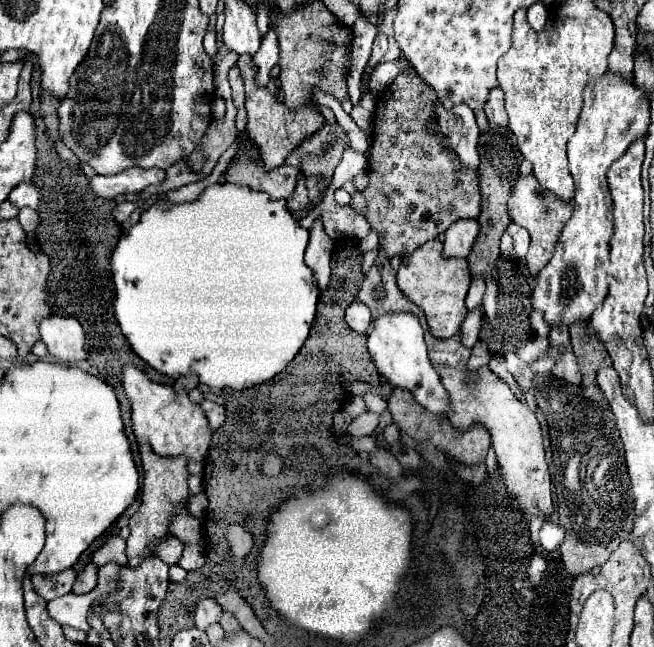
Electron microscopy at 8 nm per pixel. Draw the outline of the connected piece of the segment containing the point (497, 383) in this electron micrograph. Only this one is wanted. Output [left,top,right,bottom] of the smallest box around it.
[435,364,553,520]

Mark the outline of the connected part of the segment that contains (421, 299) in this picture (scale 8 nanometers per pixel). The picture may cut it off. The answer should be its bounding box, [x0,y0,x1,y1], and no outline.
[397,238,471,338]

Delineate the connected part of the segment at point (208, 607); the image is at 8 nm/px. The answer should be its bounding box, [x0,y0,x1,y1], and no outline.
[195,598,221,630]

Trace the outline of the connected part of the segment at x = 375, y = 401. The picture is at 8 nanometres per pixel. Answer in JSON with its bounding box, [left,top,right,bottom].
[363,392,387,414]

